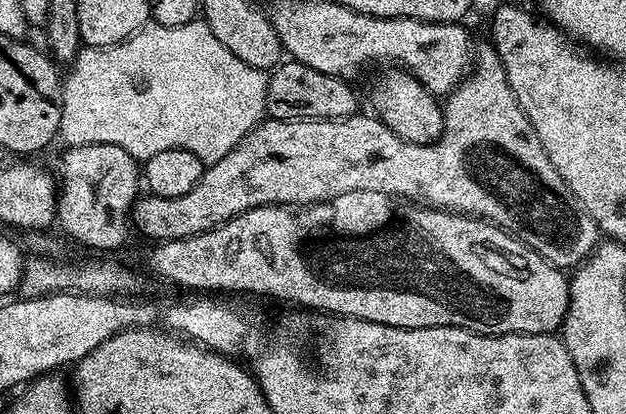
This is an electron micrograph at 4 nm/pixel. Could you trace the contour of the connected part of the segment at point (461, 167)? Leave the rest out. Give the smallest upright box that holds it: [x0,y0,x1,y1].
[132,42,599,269]

